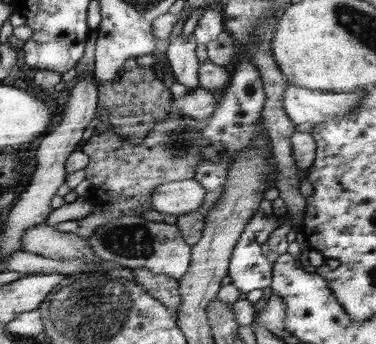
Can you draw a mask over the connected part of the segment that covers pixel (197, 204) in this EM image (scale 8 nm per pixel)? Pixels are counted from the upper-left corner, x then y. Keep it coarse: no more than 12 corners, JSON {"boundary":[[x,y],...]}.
{"boundary":[[198,180],[157,187],[151,202],[159,218],[203,210]]}

